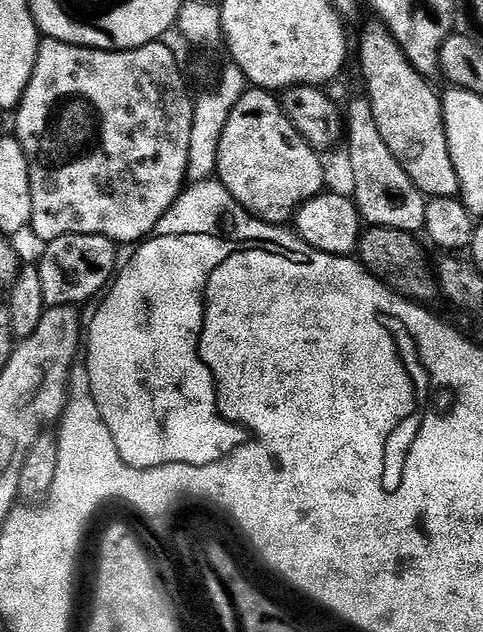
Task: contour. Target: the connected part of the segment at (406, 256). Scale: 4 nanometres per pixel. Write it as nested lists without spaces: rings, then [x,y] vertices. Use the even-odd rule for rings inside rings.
[[[387,226],[368,227],[359,238],[357,259],[363,267],[377,277],[379,281],[392,288],[398,296],[424,306],[434,305],[435,299],[440,299],[441,289],[436,265],[431,264],[425,249],[419,245],[420,237],[414,232],[390,229]]]

